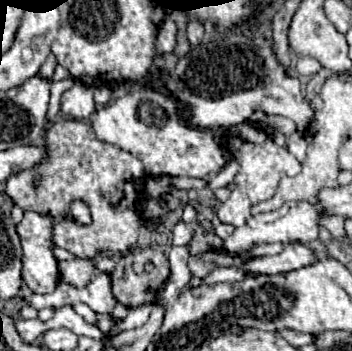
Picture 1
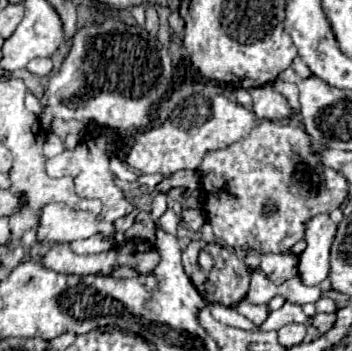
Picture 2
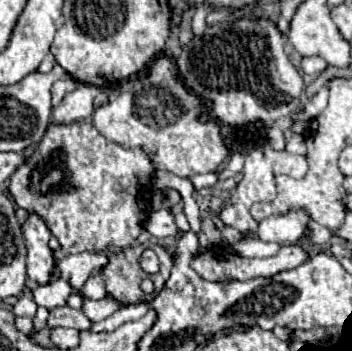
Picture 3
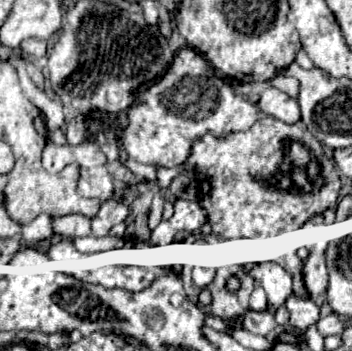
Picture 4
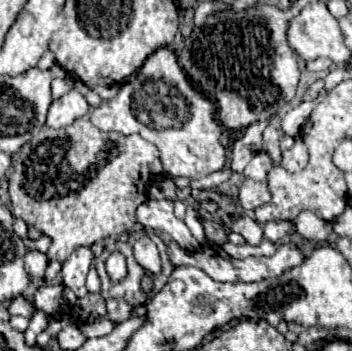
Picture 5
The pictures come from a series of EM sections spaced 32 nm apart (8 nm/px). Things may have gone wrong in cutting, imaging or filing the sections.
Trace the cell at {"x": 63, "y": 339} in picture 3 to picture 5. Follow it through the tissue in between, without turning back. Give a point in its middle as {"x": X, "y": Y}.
{"x": 70, "y": 338}

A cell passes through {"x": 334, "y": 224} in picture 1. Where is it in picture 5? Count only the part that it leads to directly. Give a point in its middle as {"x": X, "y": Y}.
{"x": 337, "y": 118}

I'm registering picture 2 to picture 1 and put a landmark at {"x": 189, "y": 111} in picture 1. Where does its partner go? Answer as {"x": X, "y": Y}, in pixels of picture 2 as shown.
{"x": 160, "y": 113}

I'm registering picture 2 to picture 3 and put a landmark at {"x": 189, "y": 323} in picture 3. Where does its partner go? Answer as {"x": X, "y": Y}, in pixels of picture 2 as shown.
{"x": 163, "y": 321}

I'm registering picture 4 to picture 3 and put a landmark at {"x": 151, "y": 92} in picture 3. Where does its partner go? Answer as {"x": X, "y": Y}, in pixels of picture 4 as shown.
{"x": 199, "y": 87}

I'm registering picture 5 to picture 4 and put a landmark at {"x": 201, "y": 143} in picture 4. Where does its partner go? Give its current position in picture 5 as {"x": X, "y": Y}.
{"x": 144, "y": 149}

